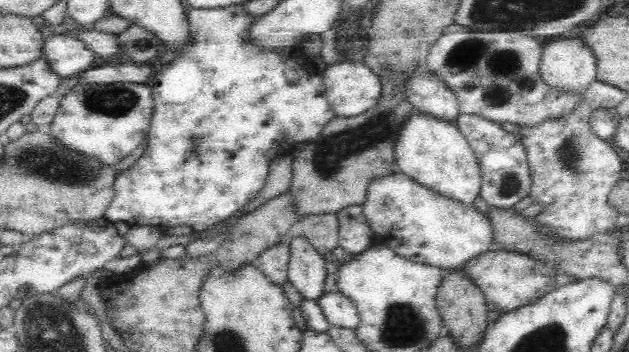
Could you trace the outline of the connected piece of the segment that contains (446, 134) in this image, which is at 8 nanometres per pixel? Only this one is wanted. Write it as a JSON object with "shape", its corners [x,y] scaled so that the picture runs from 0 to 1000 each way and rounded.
{"shape":[[[658,315],[636,364],[626,429],[630,486],[668,528],[744,585],[754,585],[754,568],[763,560],[766,506],[760,455],[725,349]]]}

